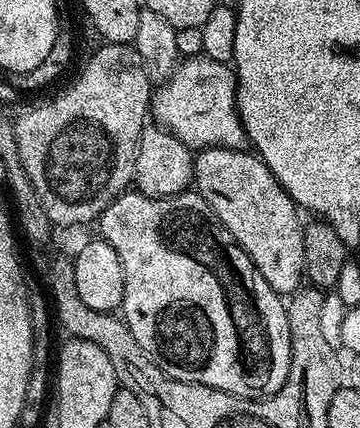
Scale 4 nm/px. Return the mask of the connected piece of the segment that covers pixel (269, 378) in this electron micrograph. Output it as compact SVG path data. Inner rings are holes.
M128 191L113 203L109 203L106 211L99 216L97 228L99 228L98 236L107 241L109 247L113 247L113 251L117 251L117 259L121 259L123 278L125 279L121 316L127 322L127 330L170 377L178 381L213 387L226 393L232 393L235 397L248 399L272 397L283 386L291 366L289 319L284 298L275 293L273 287L269 287L269 283L265 283L265 279L251 262L251 256L236 243L233 235L229 235L229 231L219 222L217 215L209 207L209 203L205 203L205 199L199 196L198 192L188 191L172 197L147 197L138 191Z

